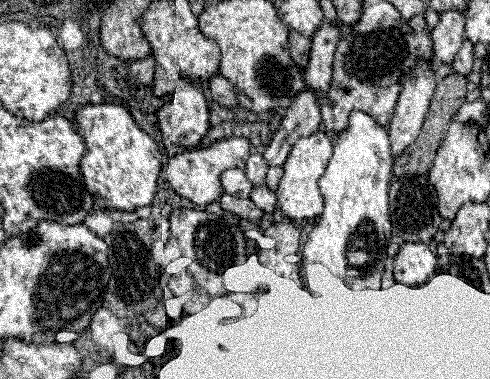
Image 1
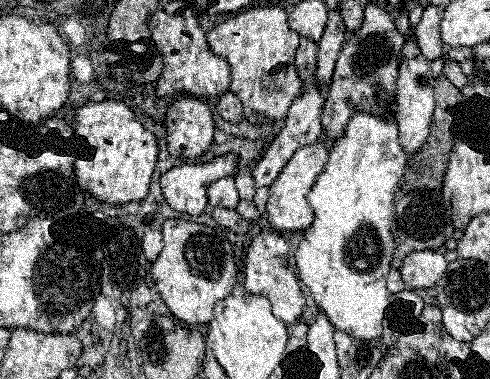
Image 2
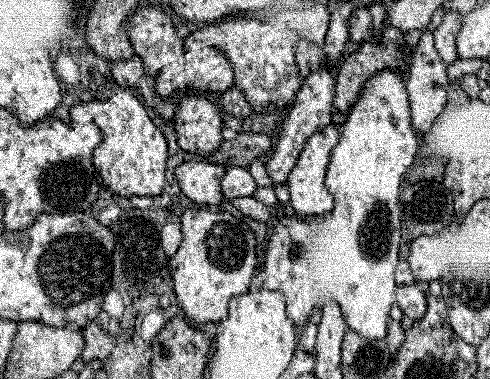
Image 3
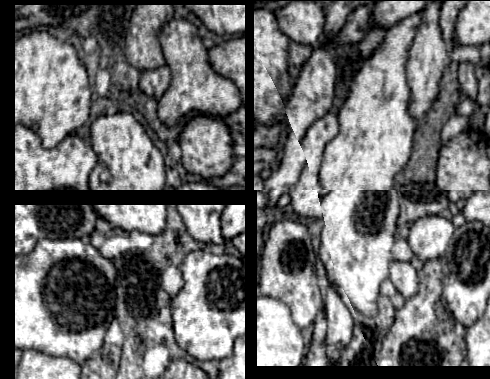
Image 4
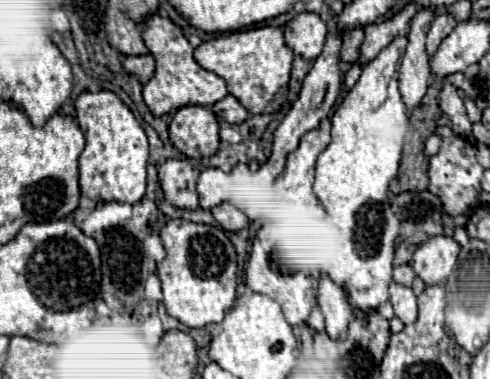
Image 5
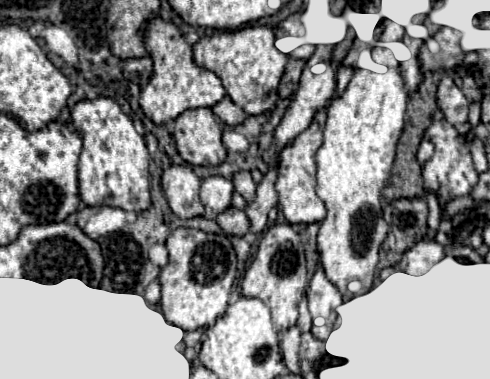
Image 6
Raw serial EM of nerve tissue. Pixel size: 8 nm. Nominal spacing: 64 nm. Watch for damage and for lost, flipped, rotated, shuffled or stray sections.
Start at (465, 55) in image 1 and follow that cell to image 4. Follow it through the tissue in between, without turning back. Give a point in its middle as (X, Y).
(466, 72)

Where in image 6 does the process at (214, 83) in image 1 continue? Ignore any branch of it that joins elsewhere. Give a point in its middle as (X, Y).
(226, 110)

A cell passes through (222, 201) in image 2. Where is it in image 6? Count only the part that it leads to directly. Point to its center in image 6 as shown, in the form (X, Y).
(216, 193)

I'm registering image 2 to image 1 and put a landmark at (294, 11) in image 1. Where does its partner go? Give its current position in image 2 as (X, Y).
(307, 13)

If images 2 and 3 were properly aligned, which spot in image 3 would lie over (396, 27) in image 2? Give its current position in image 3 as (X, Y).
(410, 36)

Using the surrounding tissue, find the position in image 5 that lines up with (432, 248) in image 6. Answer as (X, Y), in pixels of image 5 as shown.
(446, 240)

